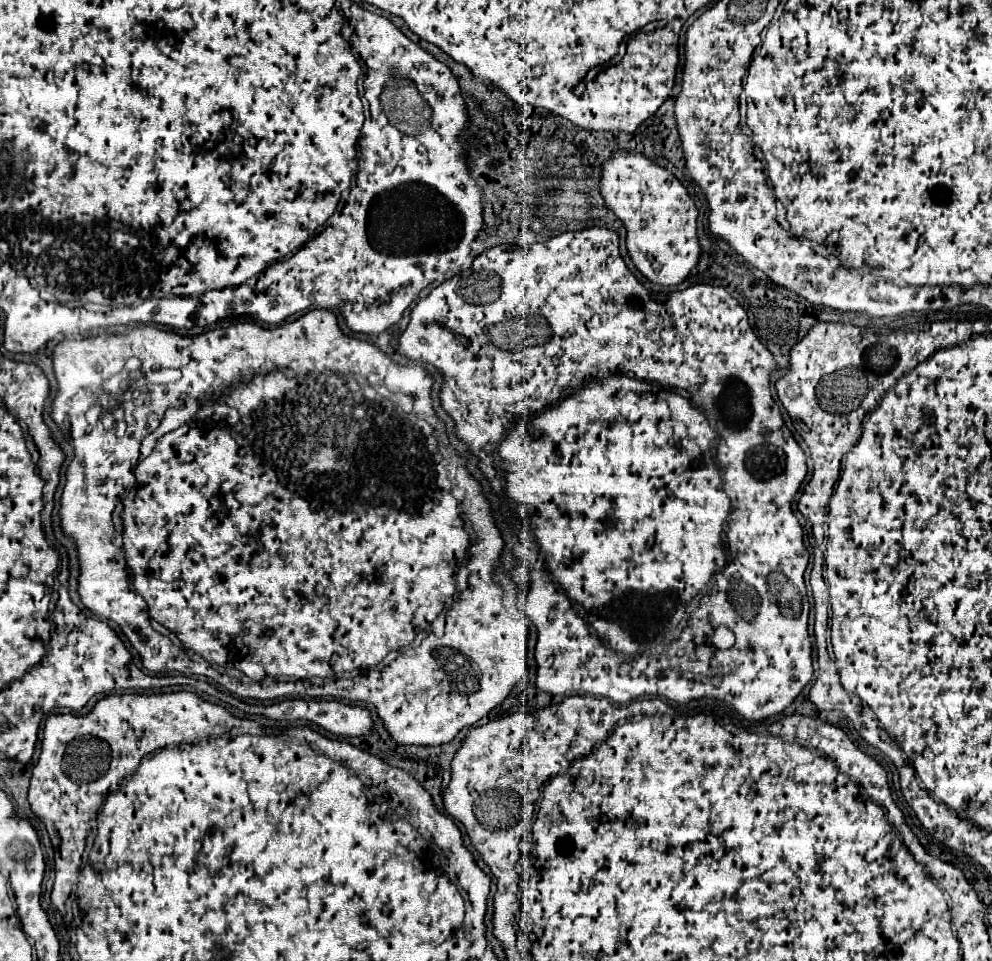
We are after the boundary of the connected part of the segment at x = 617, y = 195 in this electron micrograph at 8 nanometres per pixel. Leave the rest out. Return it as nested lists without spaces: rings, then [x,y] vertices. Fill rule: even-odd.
[[[614,152],[600,164],[600,194],[626,228],[626,250],[636,270],[650,282],[676,286],[688,278],[702,256],[696,234],[698,210],[682,182],[640,152]]]

